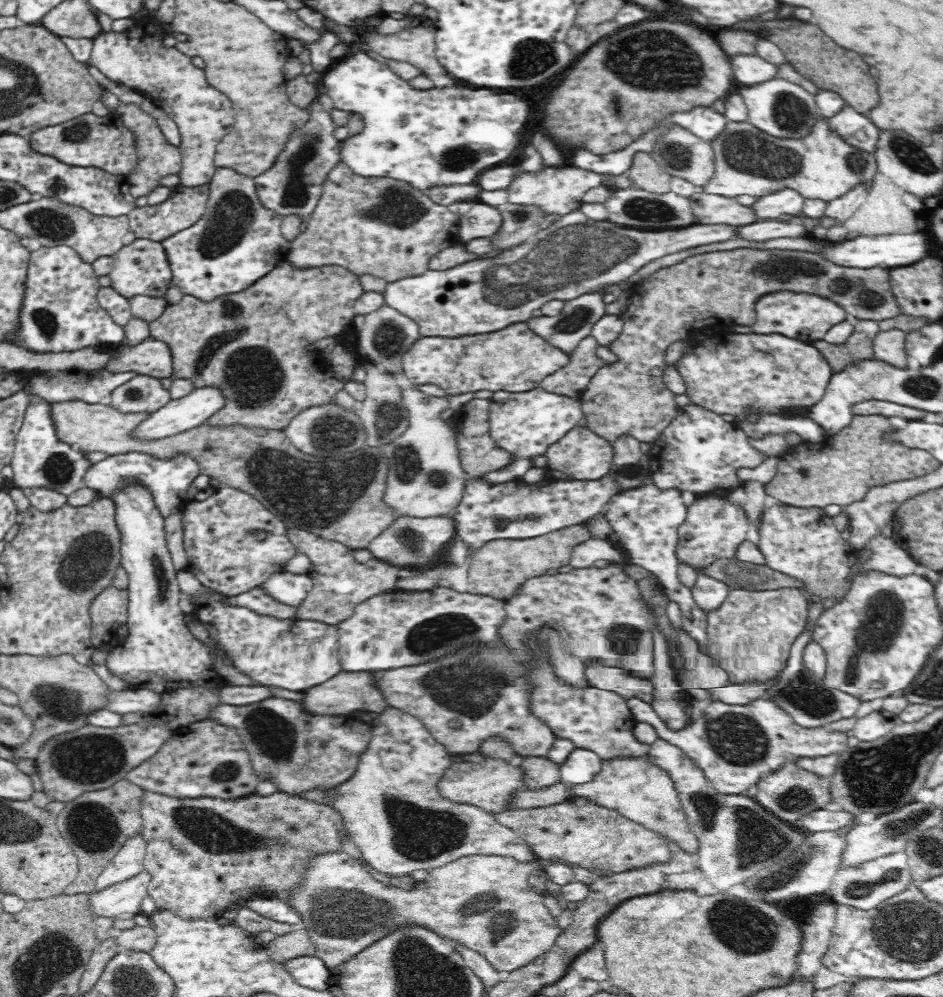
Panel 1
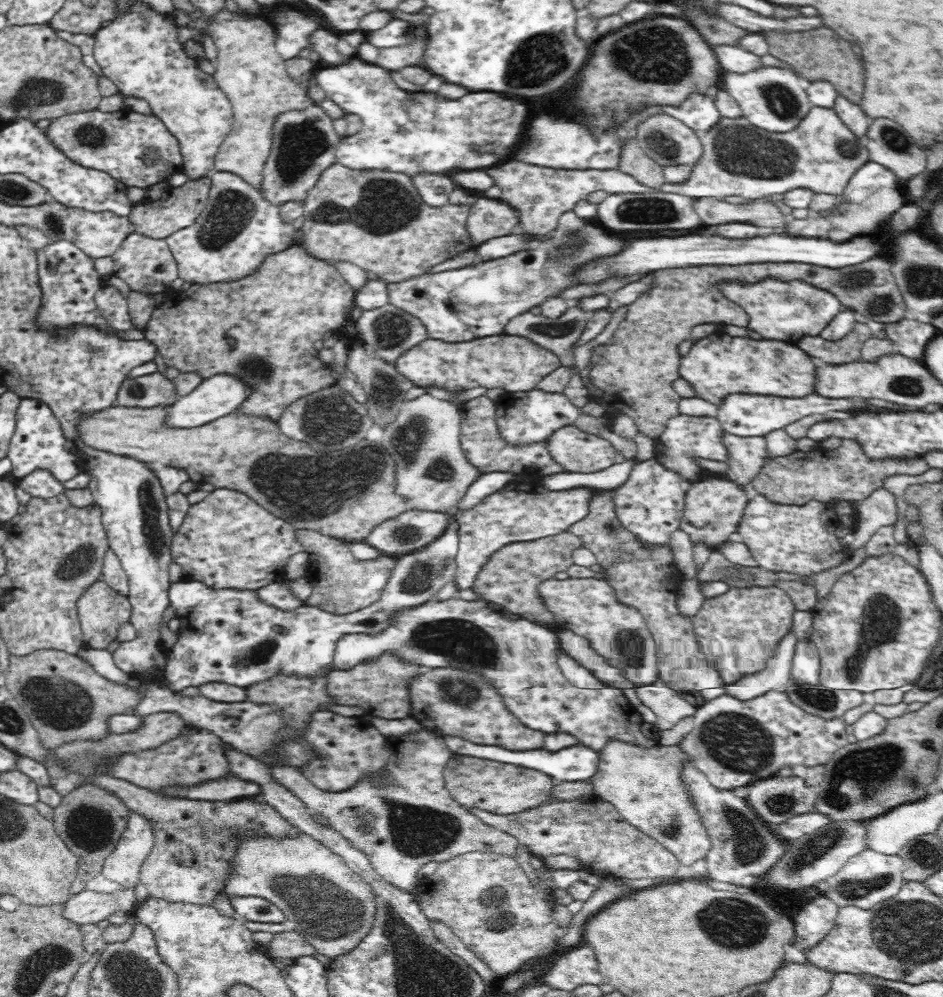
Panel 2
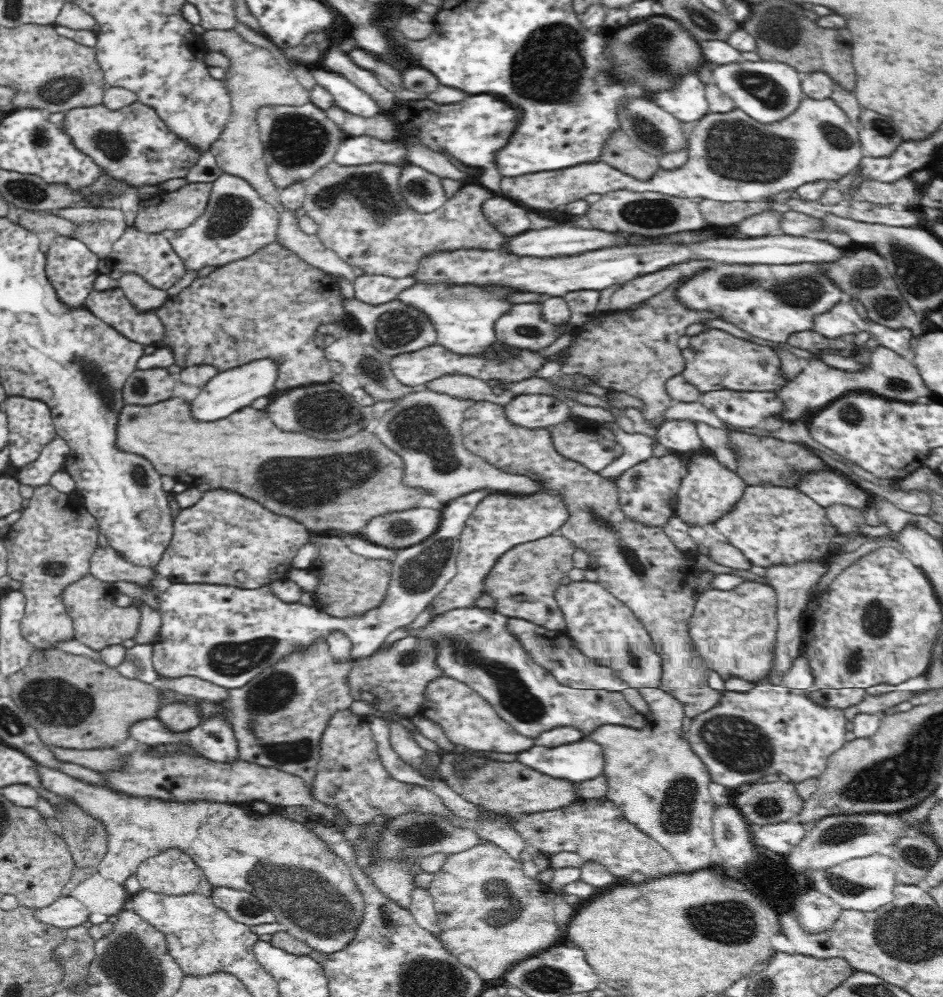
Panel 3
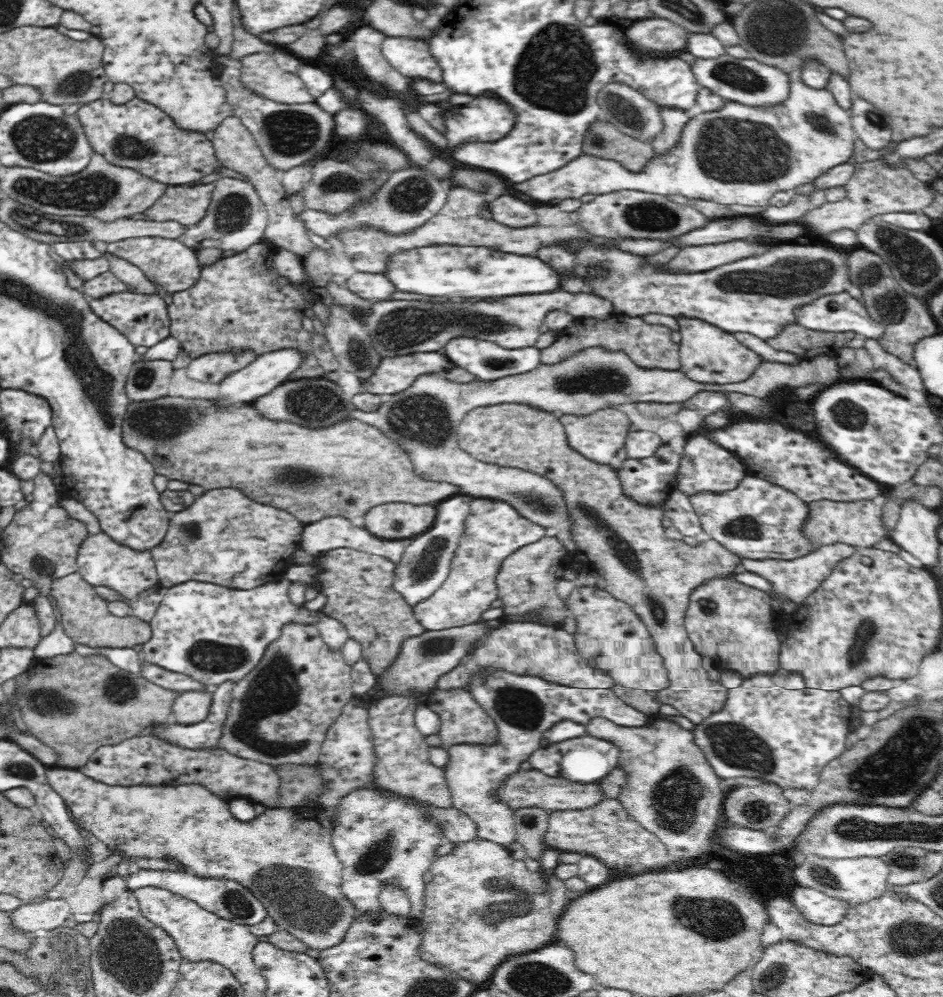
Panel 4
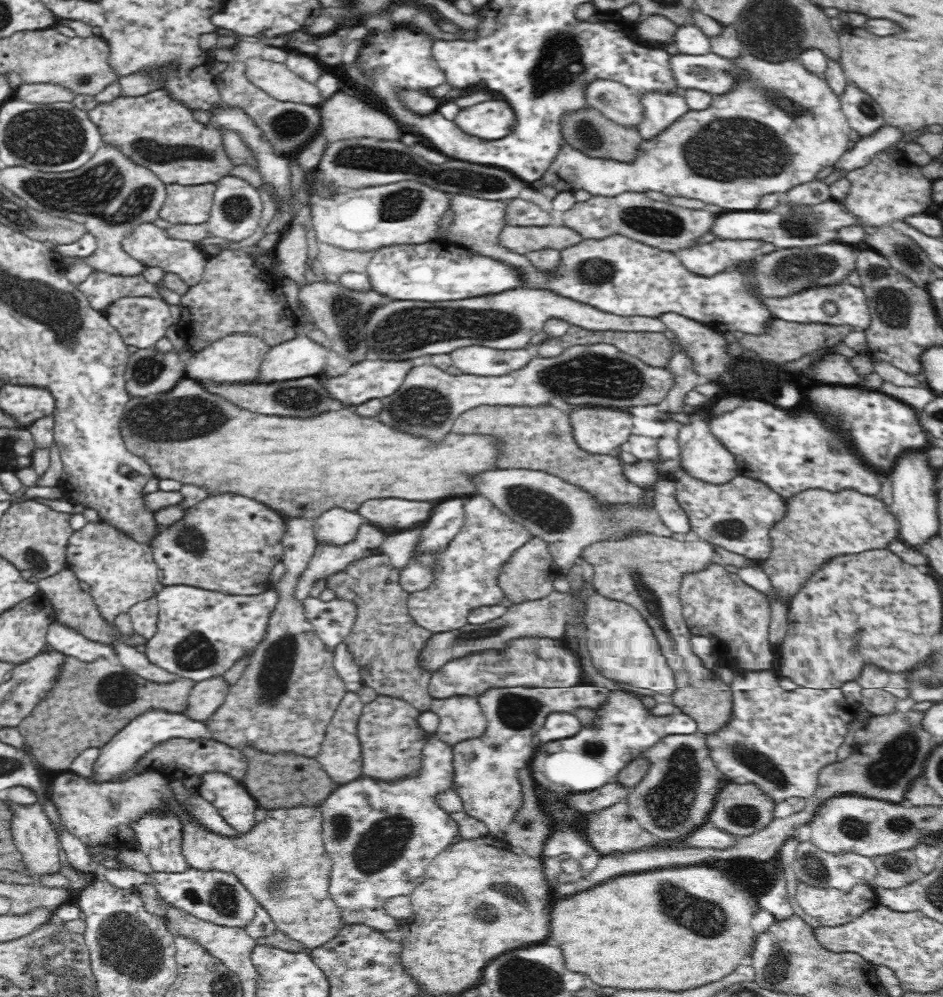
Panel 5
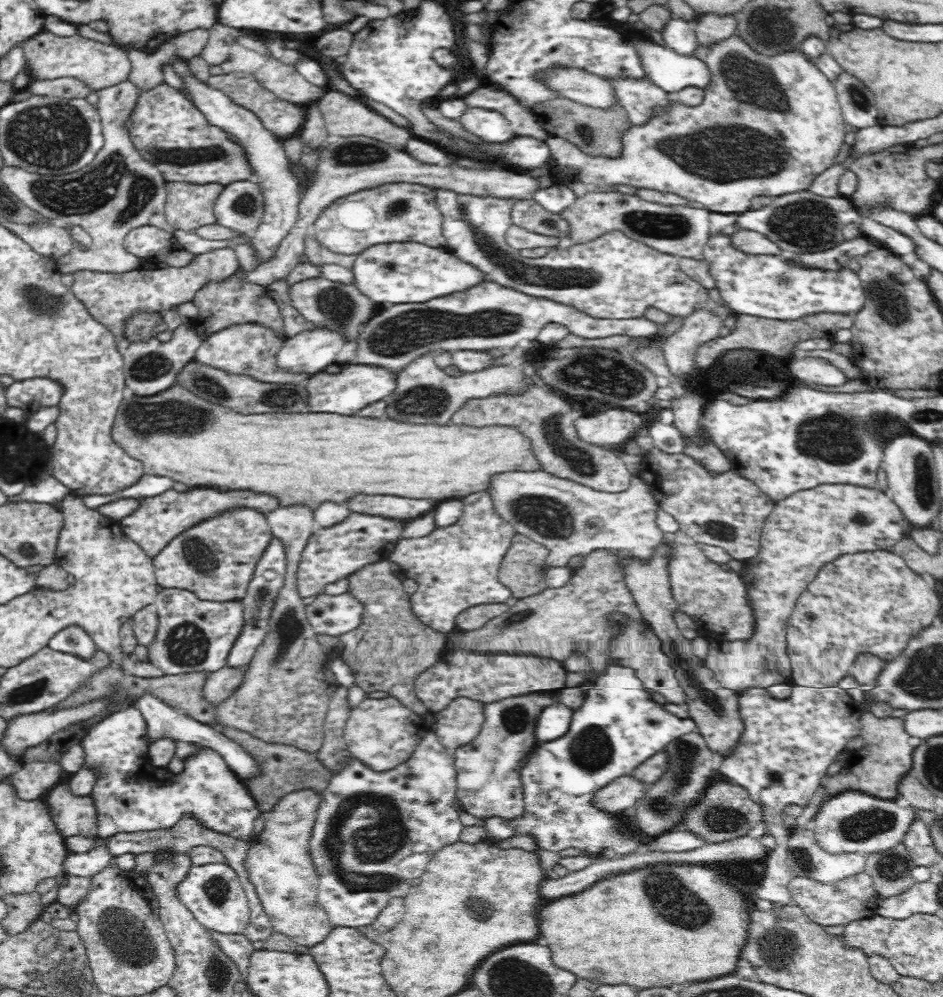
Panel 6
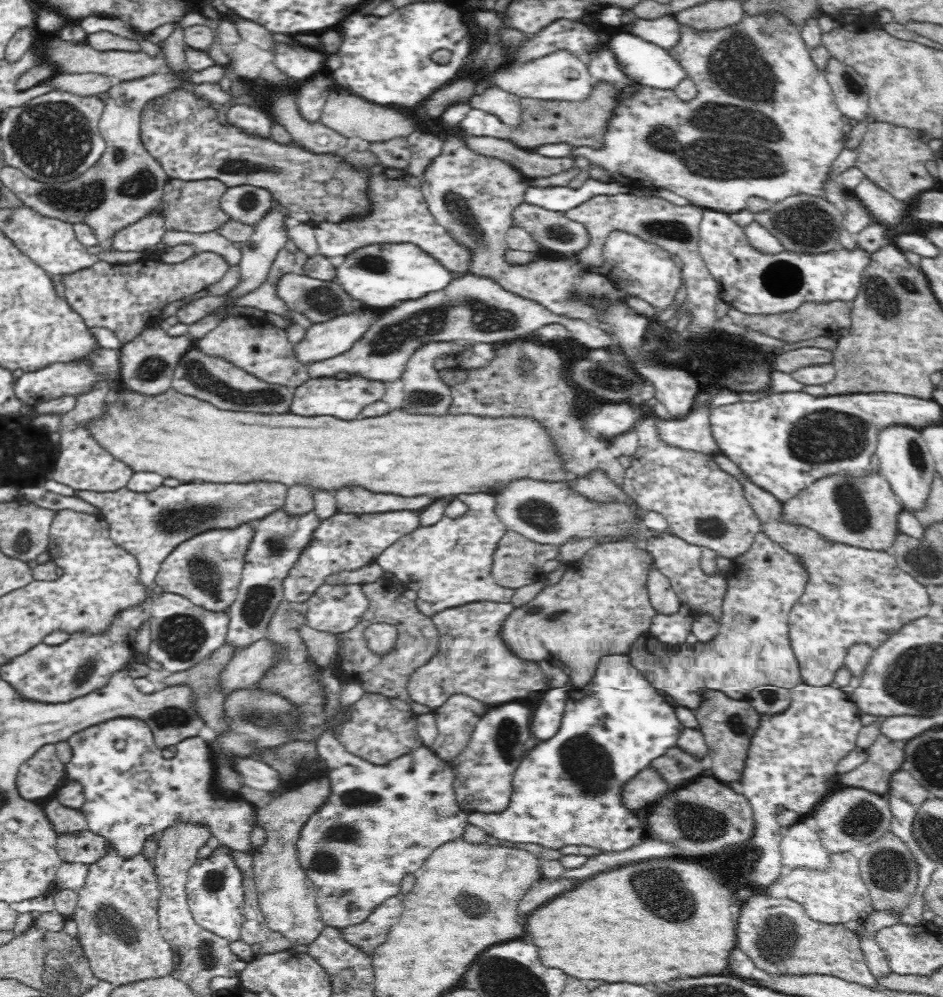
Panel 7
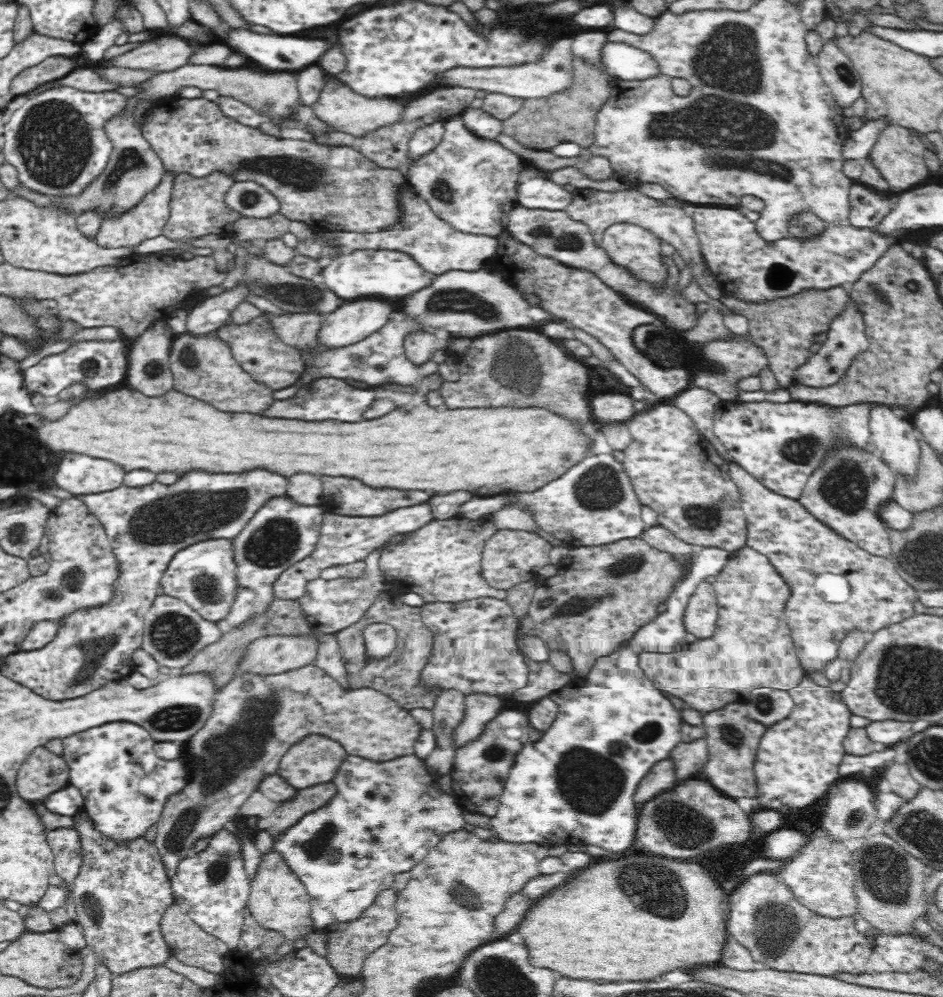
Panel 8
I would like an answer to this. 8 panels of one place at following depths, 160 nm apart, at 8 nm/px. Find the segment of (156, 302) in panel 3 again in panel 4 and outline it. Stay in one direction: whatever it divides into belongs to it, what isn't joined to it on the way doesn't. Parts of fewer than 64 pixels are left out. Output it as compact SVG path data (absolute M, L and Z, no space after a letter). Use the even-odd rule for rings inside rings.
M106 252L104 256L110 261L110 272L113 272L118 280L128 285L128 291L140 295L156 295L158 291L156 284L146 278L144 271L136 265L130 264L130 261L116 257L112 253Z

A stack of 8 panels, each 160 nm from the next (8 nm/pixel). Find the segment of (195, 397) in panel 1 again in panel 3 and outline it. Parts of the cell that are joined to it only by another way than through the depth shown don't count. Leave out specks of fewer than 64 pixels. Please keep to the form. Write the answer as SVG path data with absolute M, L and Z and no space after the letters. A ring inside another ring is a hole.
M269 358L256 360L224 372L218 372L201 390L198 397L190 401L191 414L195 420L214 422L231 416L241 408L250 407L256 398L274 396L274 382L278 366Z

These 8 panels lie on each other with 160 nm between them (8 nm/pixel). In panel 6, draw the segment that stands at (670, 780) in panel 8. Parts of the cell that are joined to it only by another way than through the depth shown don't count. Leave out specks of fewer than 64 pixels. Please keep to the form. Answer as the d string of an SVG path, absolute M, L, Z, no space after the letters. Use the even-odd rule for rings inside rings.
M624 775L600 788L593 797L594 807L613 814L632 812L646 791L646 782Z

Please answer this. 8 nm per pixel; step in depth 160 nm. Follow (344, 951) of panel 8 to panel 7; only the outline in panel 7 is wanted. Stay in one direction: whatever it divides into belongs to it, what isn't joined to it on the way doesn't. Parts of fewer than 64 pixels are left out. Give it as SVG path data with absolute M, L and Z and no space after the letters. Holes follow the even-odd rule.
M392 896L372 911L365 921L341 929L341 934L349 944L371 954L374 948L385 942L389 930L400 920L402 913L401 897Z

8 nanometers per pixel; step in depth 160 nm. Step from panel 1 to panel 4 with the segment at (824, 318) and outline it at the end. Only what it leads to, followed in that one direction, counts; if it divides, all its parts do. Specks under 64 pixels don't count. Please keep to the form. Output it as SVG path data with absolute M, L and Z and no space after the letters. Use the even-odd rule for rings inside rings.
M780 244L779 247L770 249L766 254L750 256L738 262L717 266L706 272L666 274L664 270L656 270L652 266L644 264L642 255L622 251L618 247L594 247L584 245L578 250L578 260L582 266L590 264L604 264L608 268L606 278L594 278L588 284L592 286L593 292L601 298L609 300L613 304L615 313L628 316L640 317L650 313L667 314L674 317L686 317L689 319L700 318L708 324L721 328L723 331L748 332L762 340L768 340L779 335L787 324L797 322L794 312L796 309L811 303L818 297L834 293L847 292L852 288L849 279L848 265L846 265L846 254L818 244L818 246L800 244Z

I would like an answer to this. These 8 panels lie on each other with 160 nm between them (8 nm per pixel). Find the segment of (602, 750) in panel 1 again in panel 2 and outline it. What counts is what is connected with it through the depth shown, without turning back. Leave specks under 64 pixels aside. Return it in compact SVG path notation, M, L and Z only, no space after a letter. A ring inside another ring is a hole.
M482 598L464 600L428 600L414 608L396 610L388 629L368 635L365 633L346 634L340 637L335 646L331 663L338 670L354 668L366 660L376 660L382 653L393 652L404 663L414 663L422 668L463 668L473 670L485 676L498 690L507 710L514 714L527 728L540 730L546 734L566 733L578 739L580 745L586 745L596 752L612 739L626 741L633 745L649 747L655 742L647 739L642 732L642 717L637 708L624 696L624 693L612 686L598 689L578 688L567 682L557 663L558 650L561 650L558 635L550 628L542 627L518 614L507 611L504 607Z

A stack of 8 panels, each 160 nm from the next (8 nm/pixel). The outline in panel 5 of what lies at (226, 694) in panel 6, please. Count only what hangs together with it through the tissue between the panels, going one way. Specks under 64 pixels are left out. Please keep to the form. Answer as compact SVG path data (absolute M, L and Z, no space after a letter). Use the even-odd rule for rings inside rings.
M212 677L192 686L184 715L195 721L205 721L225 702L229 691L228 683L222 677Z

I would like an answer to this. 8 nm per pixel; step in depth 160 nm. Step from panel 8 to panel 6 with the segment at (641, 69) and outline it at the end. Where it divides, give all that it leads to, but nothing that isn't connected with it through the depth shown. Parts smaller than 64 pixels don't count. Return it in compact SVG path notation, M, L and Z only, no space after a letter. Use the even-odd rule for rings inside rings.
M629 41L629 44L637 50L647 78L662 91L675 93L689 86L706 90L711 83L709 68L692 54L678 54L653 41Z

